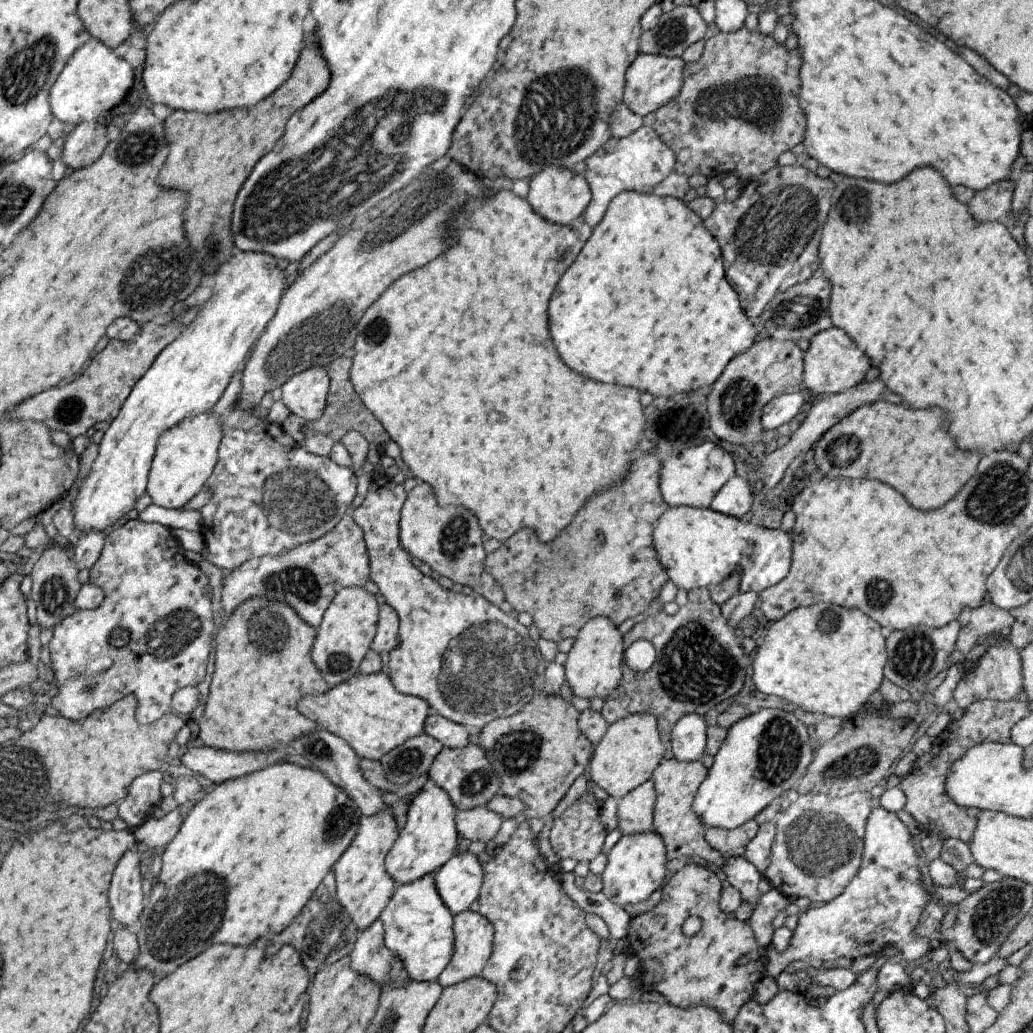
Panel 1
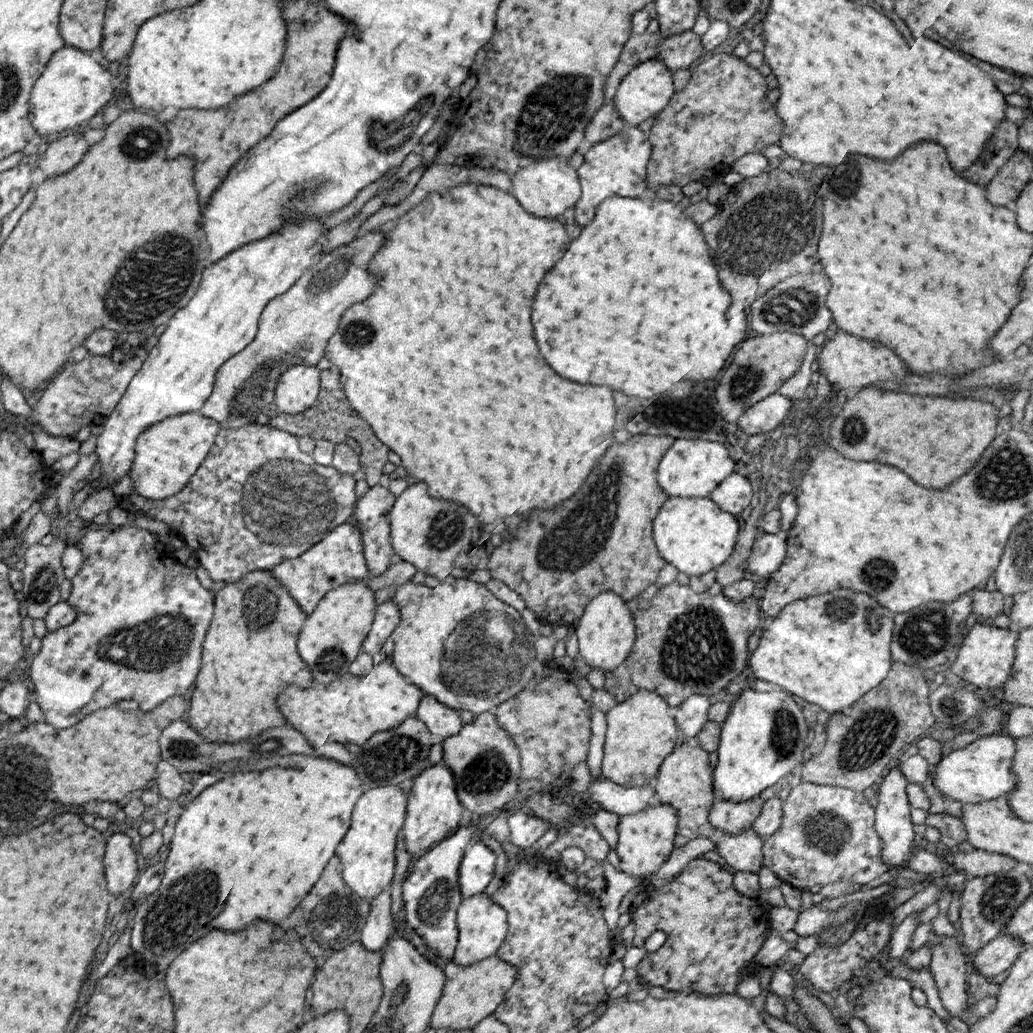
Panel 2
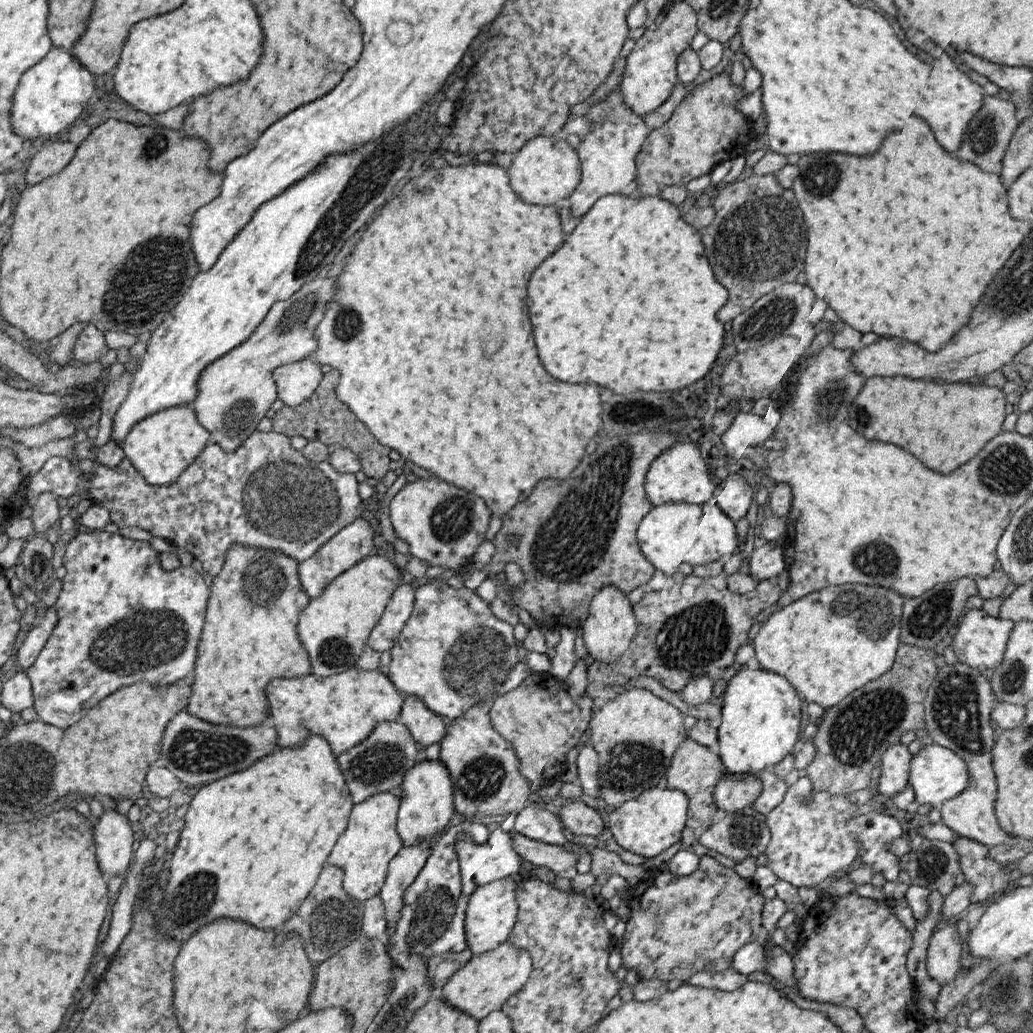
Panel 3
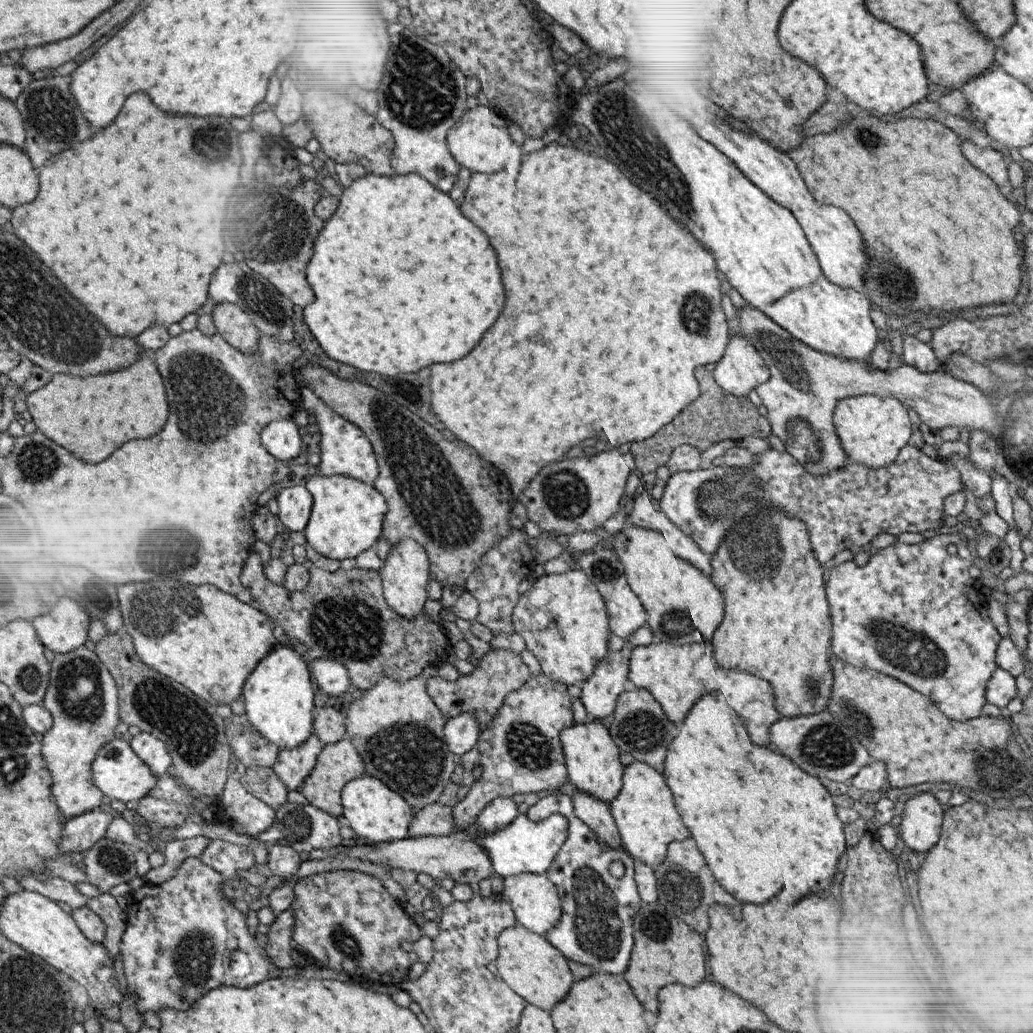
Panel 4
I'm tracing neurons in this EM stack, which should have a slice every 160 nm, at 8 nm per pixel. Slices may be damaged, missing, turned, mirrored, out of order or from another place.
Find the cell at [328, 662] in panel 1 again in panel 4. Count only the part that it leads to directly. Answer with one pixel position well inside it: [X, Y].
[675, 584]

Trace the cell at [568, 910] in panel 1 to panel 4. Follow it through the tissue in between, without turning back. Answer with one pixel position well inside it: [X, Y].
[464, 1000]

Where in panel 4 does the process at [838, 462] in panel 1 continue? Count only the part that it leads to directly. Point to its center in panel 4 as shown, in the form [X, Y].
[91, 417]

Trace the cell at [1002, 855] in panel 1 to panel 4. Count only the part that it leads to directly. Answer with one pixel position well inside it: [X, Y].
[82, 697]

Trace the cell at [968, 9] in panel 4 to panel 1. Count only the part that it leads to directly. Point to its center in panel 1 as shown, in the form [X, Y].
[105, 9]

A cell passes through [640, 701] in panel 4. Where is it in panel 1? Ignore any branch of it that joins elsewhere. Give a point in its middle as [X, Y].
[411, 759]

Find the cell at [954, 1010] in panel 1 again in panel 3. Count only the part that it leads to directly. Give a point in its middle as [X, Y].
[944, 949]

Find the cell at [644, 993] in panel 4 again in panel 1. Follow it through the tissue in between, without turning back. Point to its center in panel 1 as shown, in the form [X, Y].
[342, 1004]

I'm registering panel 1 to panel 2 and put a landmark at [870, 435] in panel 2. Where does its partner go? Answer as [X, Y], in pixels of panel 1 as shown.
[864, 442]

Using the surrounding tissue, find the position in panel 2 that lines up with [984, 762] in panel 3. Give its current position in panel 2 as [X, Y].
[985, 763]

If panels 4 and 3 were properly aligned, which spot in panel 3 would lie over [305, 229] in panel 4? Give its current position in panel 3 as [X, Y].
[718, 247]

